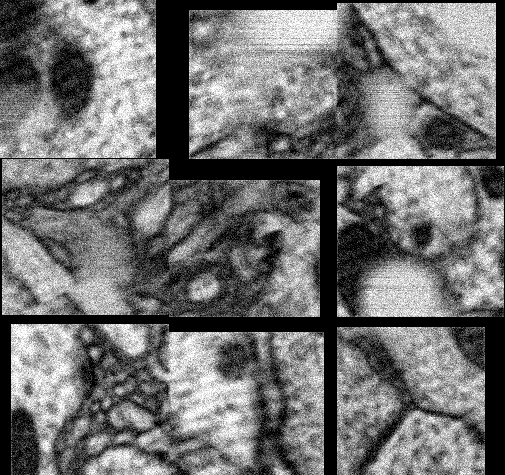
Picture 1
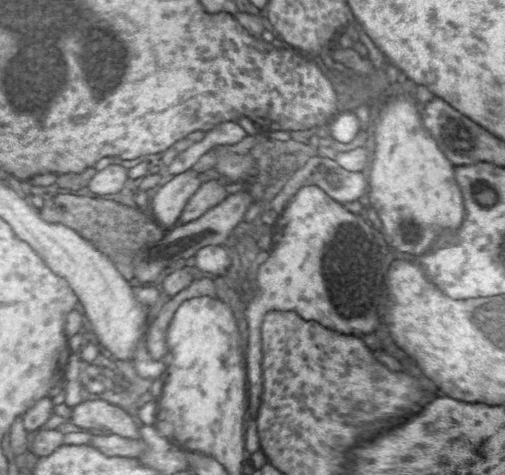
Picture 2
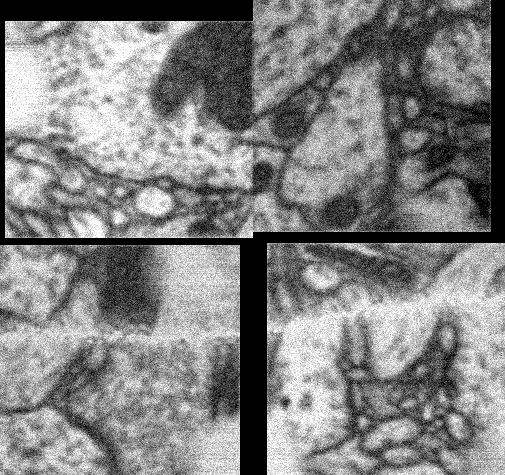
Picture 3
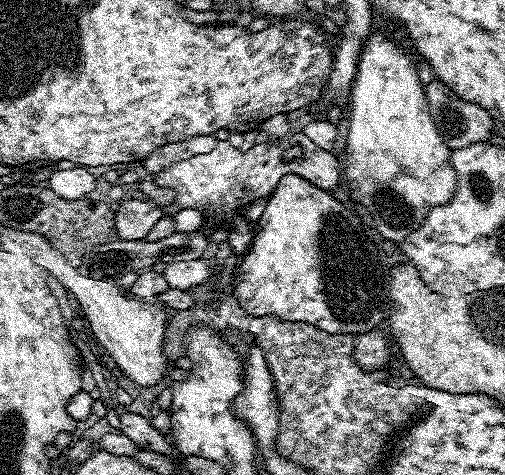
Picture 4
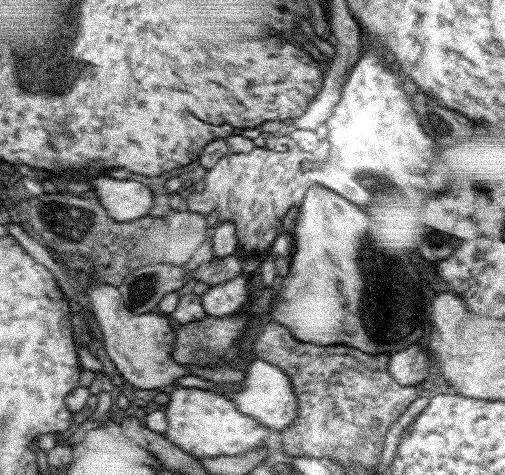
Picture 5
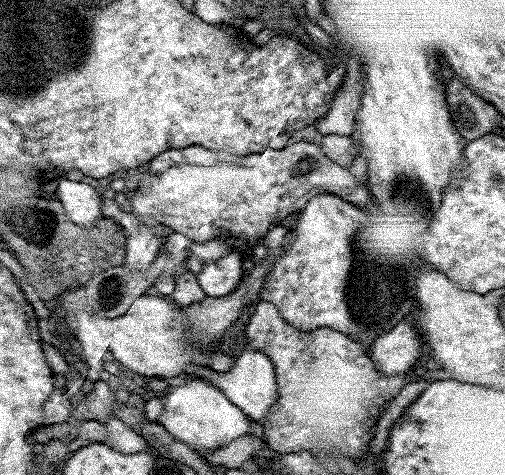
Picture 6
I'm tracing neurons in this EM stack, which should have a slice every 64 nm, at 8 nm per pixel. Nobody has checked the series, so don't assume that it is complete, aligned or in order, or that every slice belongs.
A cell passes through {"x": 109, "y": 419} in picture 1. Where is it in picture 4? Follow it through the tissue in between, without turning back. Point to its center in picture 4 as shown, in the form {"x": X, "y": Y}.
{"x": 140, "y": 429}

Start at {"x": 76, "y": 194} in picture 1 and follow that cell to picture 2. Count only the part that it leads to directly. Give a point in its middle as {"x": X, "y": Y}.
{"x": 110, "y": 181}

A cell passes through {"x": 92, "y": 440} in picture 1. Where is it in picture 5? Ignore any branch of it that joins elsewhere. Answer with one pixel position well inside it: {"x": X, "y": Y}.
{"x": 61, "y": 456}

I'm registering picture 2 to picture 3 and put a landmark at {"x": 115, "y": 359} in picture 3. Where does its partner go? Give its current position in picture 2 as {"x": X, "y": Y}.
{"x": 356, "y": 350}

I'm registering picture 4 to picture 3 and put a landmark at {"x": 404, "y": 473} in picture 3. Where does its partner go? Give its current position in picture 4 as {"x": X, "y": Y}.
{"x": 126, "y": 464}

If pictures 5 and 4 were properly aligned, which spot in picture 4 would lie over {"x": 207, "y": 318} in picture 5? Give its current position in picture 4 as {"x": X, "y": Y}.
{"x": 170, "y": 294}

